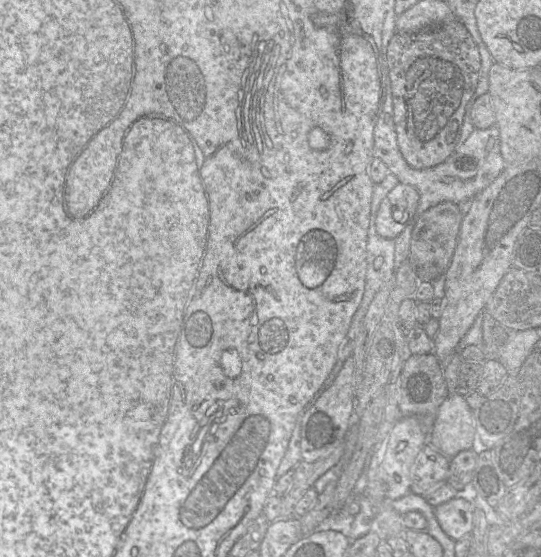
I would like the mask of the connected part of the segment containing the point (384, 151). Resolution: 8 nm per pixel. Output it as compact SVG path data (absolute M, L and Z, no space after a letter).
M392 101L381 103L380 112L373 129L374 157L380 159L395 175L401 184L413 186L419 193L416 214L444 201L457 205L469 202L490 183L492 183L506 167L500 153L500 134L496 125L487 129L475 129L465 142L442 163L428 169L414 169L404 160L397 142L394 124Z

